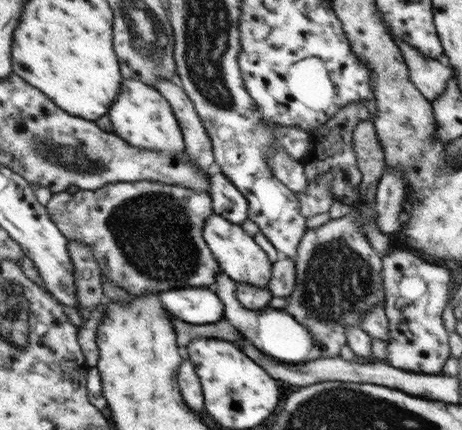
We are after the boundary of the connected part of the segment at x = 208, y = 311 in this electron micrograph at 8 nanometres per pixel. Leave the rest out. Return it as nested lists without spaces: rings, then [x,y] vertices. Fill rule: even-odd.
[[[192,286],[159,293],[164,307],[174,318],[195,325],[209,324],[223,319],[224,304],[210,287]]]

